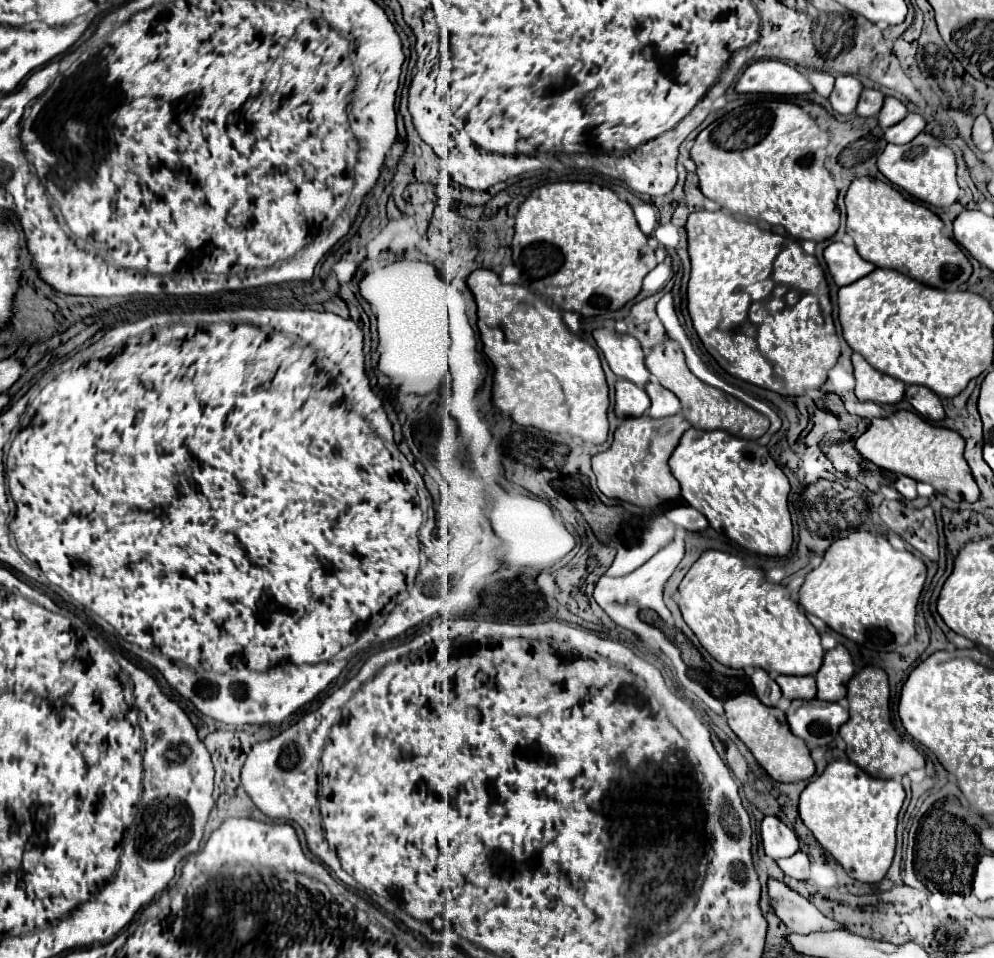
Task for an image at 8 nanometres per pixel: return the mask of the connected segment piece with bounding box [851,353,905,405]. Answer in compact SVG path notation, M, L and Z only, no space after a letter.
M853 353L851 361L855 367L855 379L857 379L855 395L859 401L875 401L875 403L893 405L903 399L905 385L899 379L869 367L869 363L859 353Z

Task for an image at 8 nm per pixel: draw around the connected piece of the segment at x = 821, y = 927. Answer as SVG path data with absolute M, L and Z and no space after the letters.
M769 879L769 897L771 907L775 909L777 917L799 935L809 935L813 931L831 931L831 929L845 929L837 921L825 917L821 911L815 909L805 897L789 889L785 883L777 879Z

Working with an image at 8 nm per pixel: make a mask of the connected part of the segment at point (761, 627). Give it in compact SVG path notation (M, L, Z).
M705 551L679 585L679 609L703 649L727 667L761 668L777 675L815 675L821 667L819 633L799 603L783 585L767 581L761 569L743 565L735 555Z

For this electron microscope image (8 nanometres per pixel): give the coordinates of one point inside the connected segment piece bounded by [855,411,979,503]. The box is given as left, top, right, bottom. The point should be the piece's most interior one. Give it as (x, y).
(904, 442)

